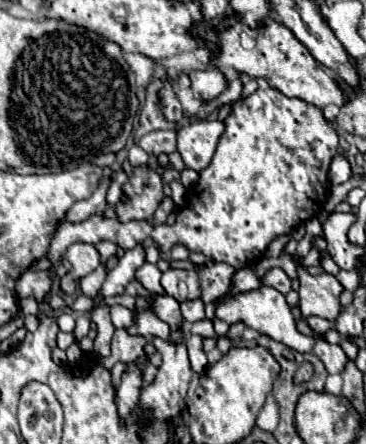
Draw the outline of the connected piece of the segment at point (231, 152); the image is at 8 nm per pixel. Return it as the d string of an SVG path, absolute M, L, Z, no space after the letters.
M275 87L257 89L249 97L237 101L231 105L229 117L223 121L225 131L217 143L217 151L213 155L213 161L207 169L203 169L199 175L201 179L193 189L187 191L185 205L181 213L177 215L175 225L151 225L149 221L129 221L119 223L117 219L103 219L101 215L89 217L81 223L61 223L47 257L35 261L33 269L49 269L59 257L65 255L67 247L73 243L91 243L99 245L103 239L113 241L121 249L129 251L135 249L139 243L143 243L147 237L155 241L155 245L167 255L167 251L173 249L173 245L185 245L189 251L197 251L203 255L213 257L215 261L229 263L231 267L251 267L257 259L261 259L271 241L279 235L289 235L293 229L301 223L305 223L311 217L317 217L323 209L325 195L329 189L327 171L331 157L339 151L339 135L335 127L323 117L323 111L311 103L285 97Z

